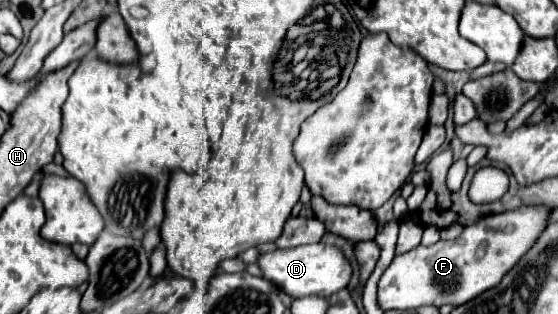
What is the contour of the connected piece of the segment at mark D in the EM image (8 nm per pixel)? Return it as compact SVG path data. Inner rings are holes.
M322 242L304 244L304 246L296 246L296 248L284 248L284 250L276 248L274 252L260 254L258 266L266 280L274 282L280 290L284 290L292 298L300 298L300 296L328 298L330 294L338 292L340 288L346 288L350 274L352 274L352 268L350 268L348 260L344 258L344 254L338 248L322 244Z

